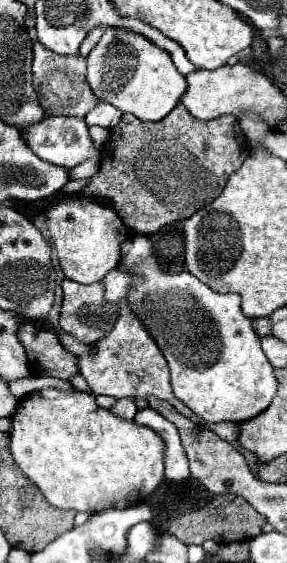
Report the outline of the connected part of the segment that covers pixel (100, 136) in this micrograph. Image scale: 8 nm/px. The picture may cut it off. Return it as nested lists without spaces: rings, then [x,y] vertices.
[[[89,126],[89,134],[91,134],[91,138],[95,140],[95,146],[101,148],[101,146],[107,142],[107,138],[109,138],[109,128],[103,128],[103,126]]]

